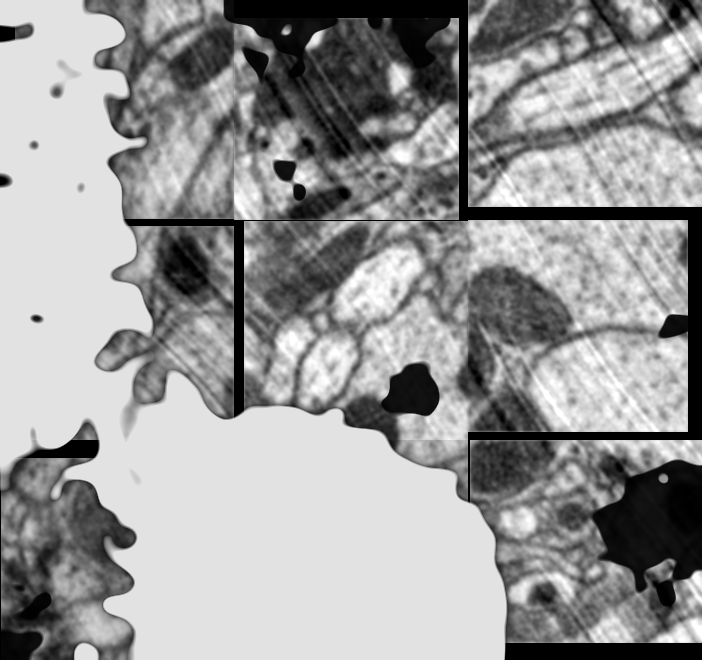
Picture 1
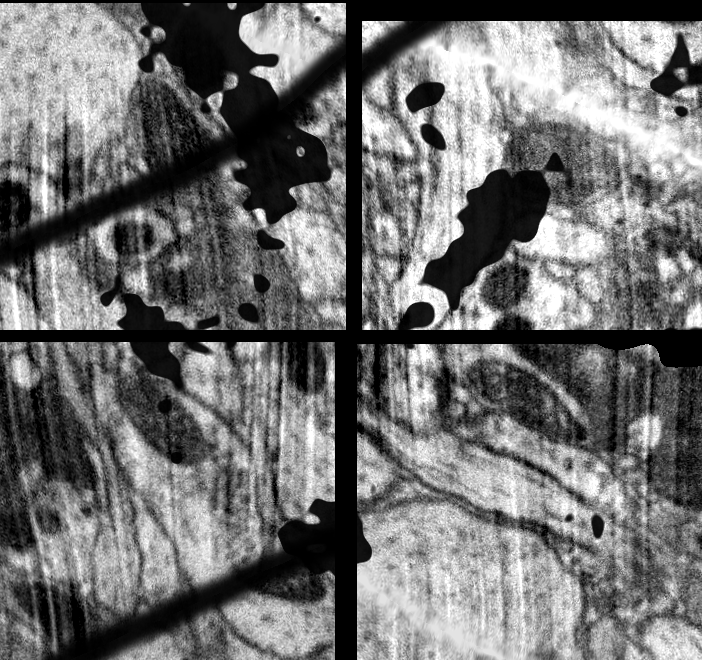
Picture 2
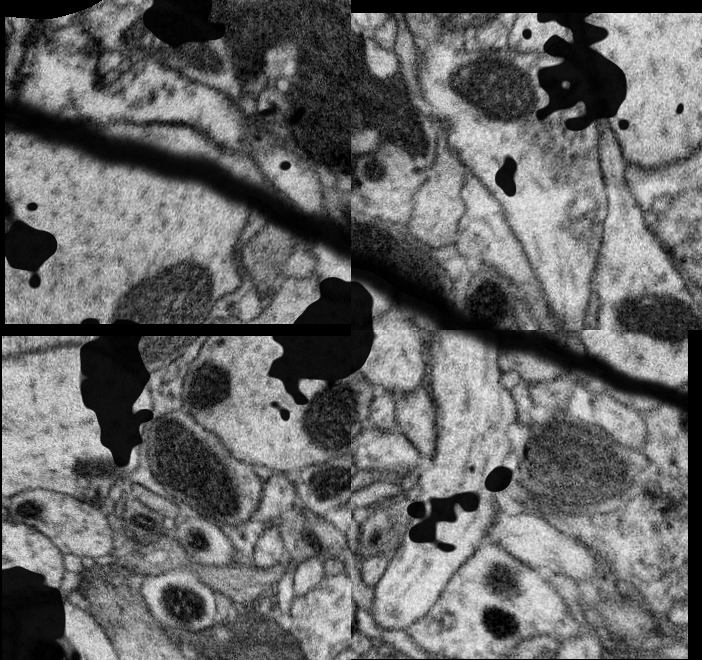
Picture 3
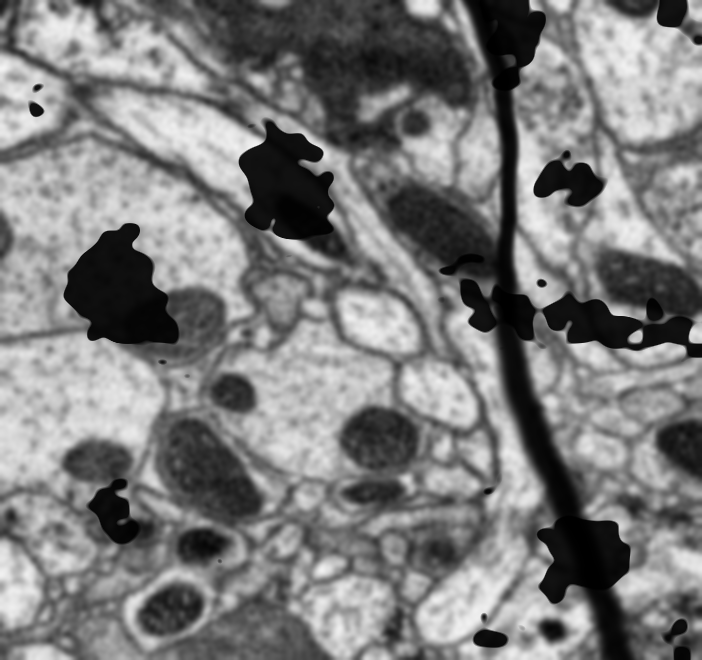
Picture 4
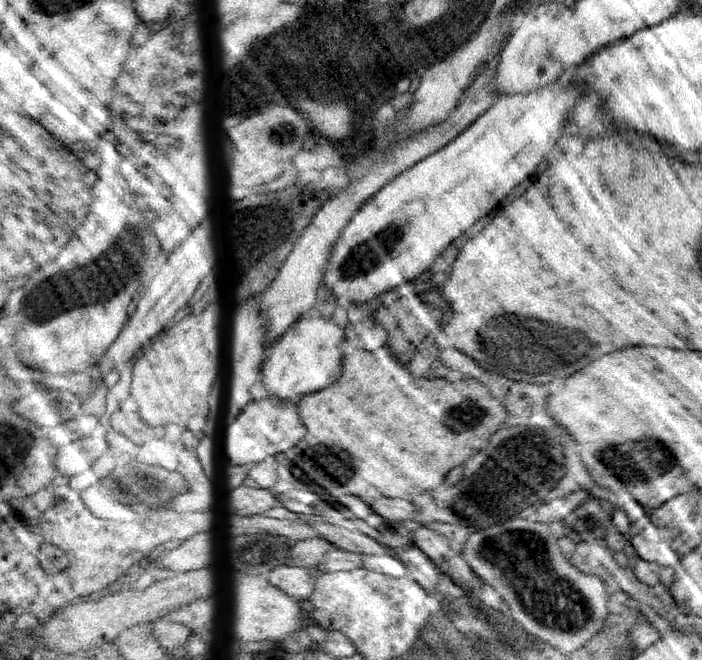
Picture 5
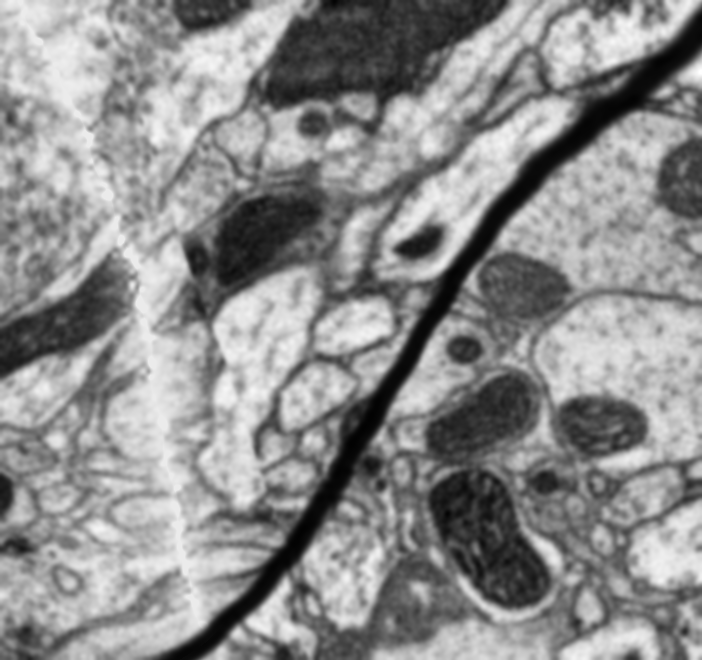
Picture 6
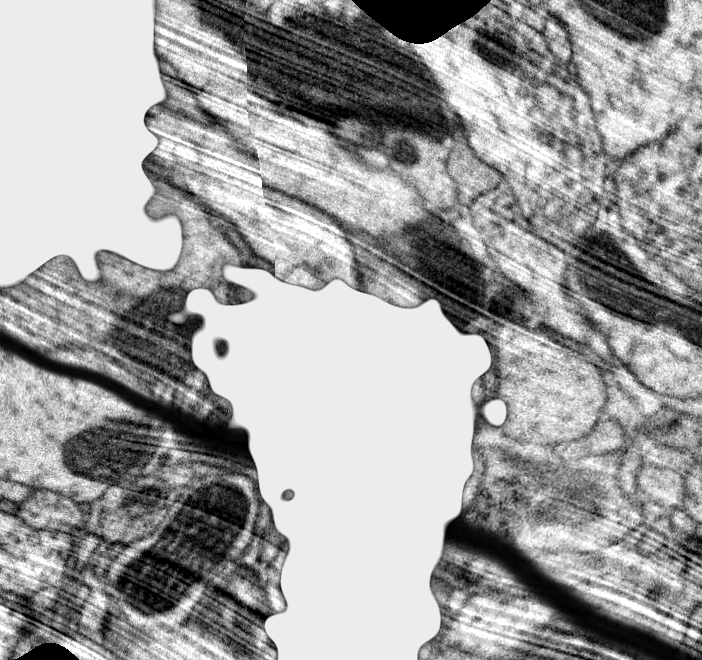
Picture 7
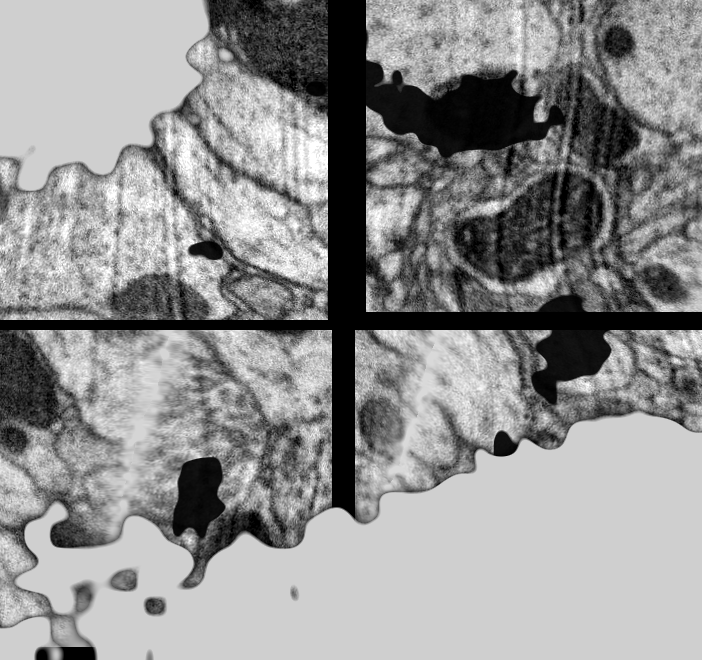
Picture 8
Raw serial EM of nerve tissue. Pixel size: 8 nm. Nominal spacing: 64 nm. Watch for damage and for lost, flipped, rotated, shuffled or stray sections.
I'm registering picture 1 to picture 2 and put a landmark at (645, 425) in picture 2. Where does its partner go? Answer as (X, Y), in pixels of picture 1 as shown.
(401, 69)

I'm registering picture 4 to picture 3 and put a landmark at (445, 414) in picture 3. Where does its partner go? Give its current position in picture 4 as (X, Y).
(501, 442)

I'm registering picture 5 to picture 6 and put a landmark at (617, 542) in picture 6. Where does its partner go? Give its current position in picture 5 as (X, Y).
(660, 571)

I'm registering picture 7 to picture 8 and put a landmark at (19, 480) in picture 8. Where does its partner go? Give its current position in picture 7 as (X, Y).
(414, 196)

